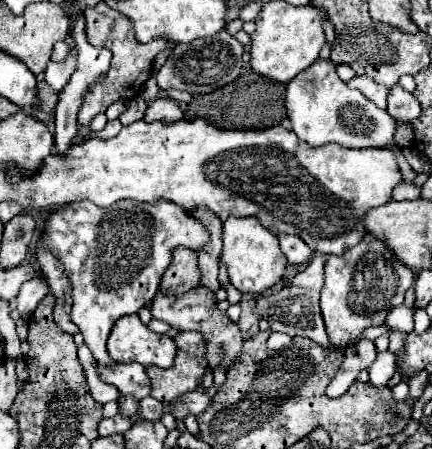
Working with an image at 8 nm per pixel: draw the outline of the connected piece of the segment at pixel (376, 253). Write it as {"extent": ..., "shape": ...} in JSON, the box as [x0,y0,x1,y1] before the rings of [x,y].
{"extent":[320,236,414,346],"shape":[[[370,236],[348,248],[342,256],[328,256],[326,282],[320,296],[320,308],[326,322],[328,338],[334,346],[346,346],[368,326],[384,324],[392,306],[404,302],[404,292],[414,284],[414,272],[400,262],[388,246]]]}

